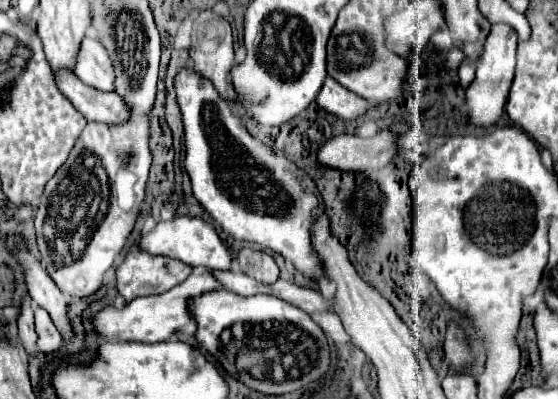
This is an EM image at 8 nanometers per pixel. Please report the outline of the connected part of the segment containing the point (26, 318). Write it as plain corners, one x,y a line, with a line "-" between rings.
28,296
24,298
24,306
22,306
22,312
20,312
20,318
18,318
18,336
20,336
20,342
26,348
26,352
30,356
36,356
38,354
38,348
36,348
38,334
36,334
36,328
34,328
34,312
32,312

